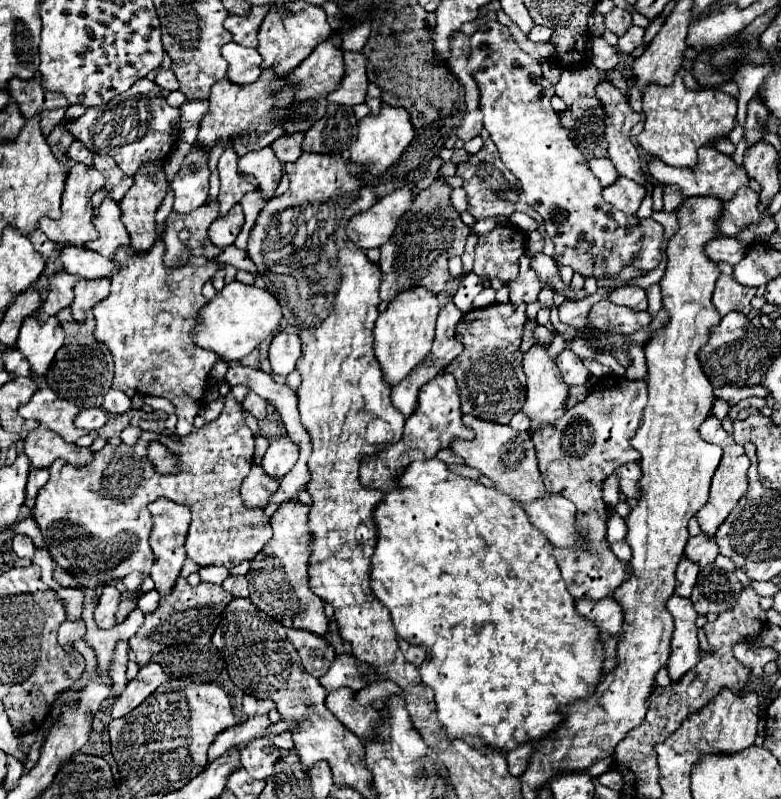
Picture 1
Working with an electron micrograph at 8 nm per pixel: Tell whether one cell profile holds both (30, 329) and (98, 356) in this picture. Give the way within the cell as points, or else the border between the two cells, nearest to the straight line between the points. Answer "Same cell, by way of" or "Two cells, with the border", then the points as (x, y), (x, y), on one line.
Two cells, with the border (39, 379), (47, 373), (55, 359), (56, 353), (64, 344), (64, 332), (56, 316)

